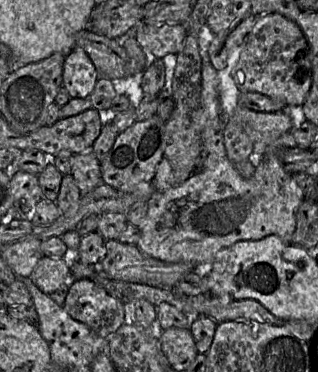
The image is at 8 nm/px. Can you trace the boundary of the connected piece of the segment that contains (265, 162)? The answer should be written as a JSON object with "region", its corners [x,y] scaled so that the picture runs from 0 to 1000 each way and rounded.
{"region":[[[648,56],[626,73],[619,99],[635,159],[629,277],[638,296],[632,422],[645,425],[642,454],[519,516],[484,516],[465,540],[462,575],[434,610],[443,640],[431,667],[516,704],[601,710],[610,734],[648,742],[686,677],[748,648],[868,632],[890,653],[915,656],[950,519],[918,468],[890,449],[881,425],[887,392],[871,390],[871,379],[855,387],[796,382],[780,433],[802,449],[799,470],[767,481],[745,462],[708,406],[708,315],[695,298],[689,212],[657,153],[657,126],[676,91]]]}

